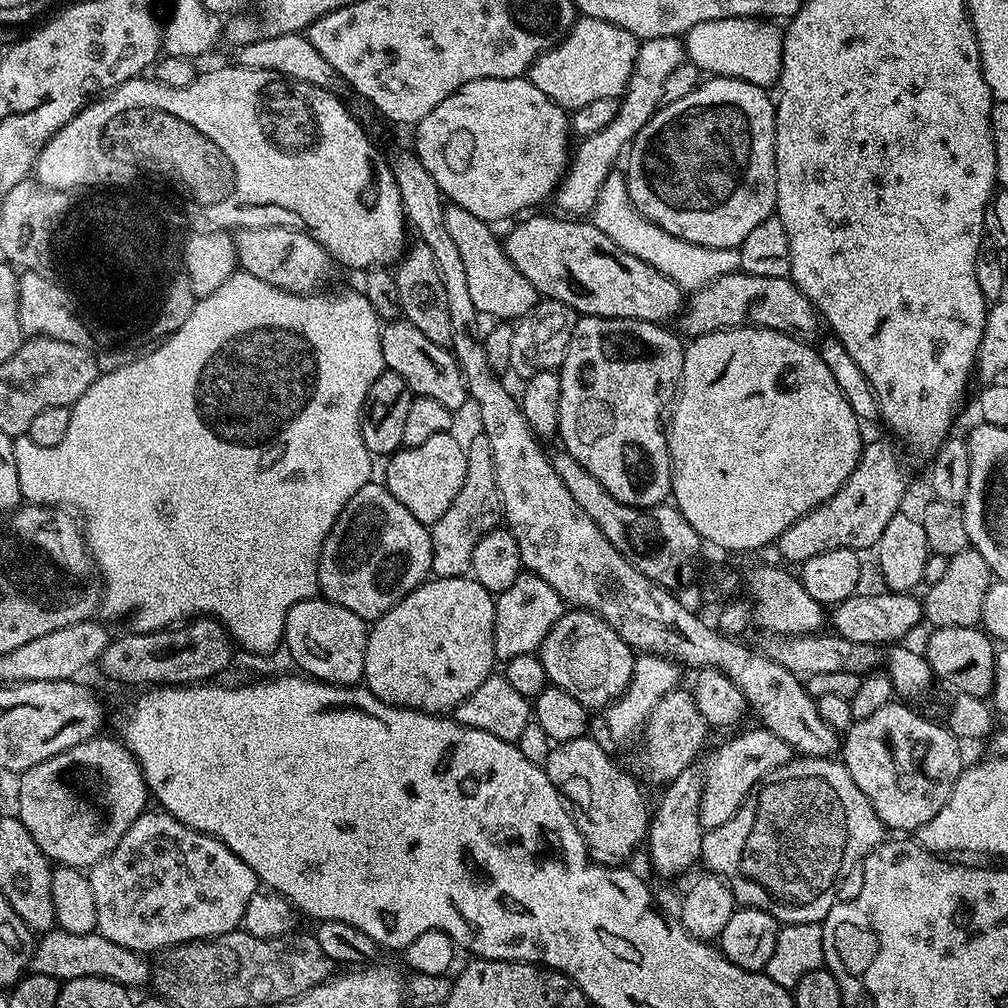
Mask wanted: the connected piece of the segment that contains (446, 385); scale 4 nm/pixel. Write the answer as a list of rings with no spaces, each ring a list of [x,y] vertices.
[[[397,318],[381,327],[380,341],[385,369],[398,374],[398,378],[402,378],[402,382],[406,382],[408,389],[416,396],[434,398],[454,414],[459,413],[459,408],[464,403],[469,403],[470,397],[460,367],[451,351],[442,346],[434,346],[434,342],[430,342],[430,338],[426,338],[426,334],[418,330],[418,326],[403,318]]]

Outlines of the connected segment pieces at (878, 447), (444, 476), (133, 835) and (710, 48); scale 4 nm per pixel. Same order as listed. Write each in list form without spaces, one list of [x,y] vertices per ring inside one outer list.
[[[876,440],[865,443],[860,452],[860,463],[846,478],[846,482],[838,489],[826,502],[822,502],[814,510],[810,510],[798,522],[786,526],[782,534],[774,542],[774,548],[780,551],[780,556],[792,566],[804,564],[810,558],[815,558],[818,554],[826,554],[826,550],[838,550],[839,548],[855,548],[857,550],[875,549],[876,543],[882,538],[882,530],[886,530],[886,522],[894,518],[896,513],[901,511],[904,500],[904,491],[908,484],[904,481],[904,468],[900,465],[900,456],[896,453],[896,448],[892,444],[887,444],[884,440]]]
[[[452,432],[434,434],[422,446],[413,448],[401,447],[399,452],[393,452],[387,457],[382,483],[418,522],[431,526],[446,514],[450,502],[462,490],[462,482],[466,482],[466,458],[468,453],[463,443],[455,440]]]
[[[145,810],[122,834],[122,842],[92,865],[87,873],[88,881],[96,889],[96,923],[100,935],[118,942],[141,954],[159,953],[174,944],[185,944],[191,940],[209,940],[211,936],[221,936],[235,932],[244,923],[247,903],[258,891],[258,881],[254,870],[234,854],[222,841],[205,832],[194,830],[169,812]]]
[[[731,16],[710,22],[698,22],[686,33],[686,56],[693,66],[709,77],[732,76],[736,80],[745,80],[757,84],[765,90],[771,89],[779,81],[784,53],[784,32],[776,29],[771,19],[751,16]]]

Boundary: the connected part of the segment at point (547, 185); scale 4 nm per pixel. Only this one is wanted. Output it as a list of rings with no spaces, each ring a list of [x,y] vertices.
[[[515,76],[505,80],[502,78],[482,78],[474,82],[466,82],[466,86],[454,90],[454,94],[450,94],[450,98],[438,102],[438,106],[434,106],[434,110],[430,110],[430,114],[426,114],[426,118],[422,118],[419,124],[415,125],[414,132],[416,132],[415,154],[422,162],[422,166],[426,166],[426,170],[432,175],[437,186],[440,187],[441,193],[455,207],[470,210],[470,214],[474,214],[474,218],[482,218],[489,222],[504,220],[507,216],[518,215],[519,212],[525,211],[524,213],[527,213],[532,210],[527,210],[527,208],[542,203],[547,196],[549,199],[560,187],[560,182],[564,178],[564,173],[568,171],[570,163],[570,144],[568,148],[568,136],[570,137],[569,113],[550,98],[546,98],[546,94],[542,94],[542,90],[538,90],[538,86],[534,86],[531,80],[524,76]]]

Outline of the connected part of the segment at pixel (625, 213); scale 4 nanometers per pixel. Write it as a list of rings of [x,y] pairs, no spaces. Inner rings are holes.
[[[614,170],[602,182],[602,190],[590,213],[590,222],[606,238],[611,238],[616,245],[622,246],[626,254],[642,258],[654,270],[666,274],[681,290],[695,290],[722,278],[726,274],[741,271],[739,248],[707,248],[694,242],[686,242],[674,234],[666,234],[654,222],[650,222],[632,205],[628,193],[628,182],[625,173]]]

